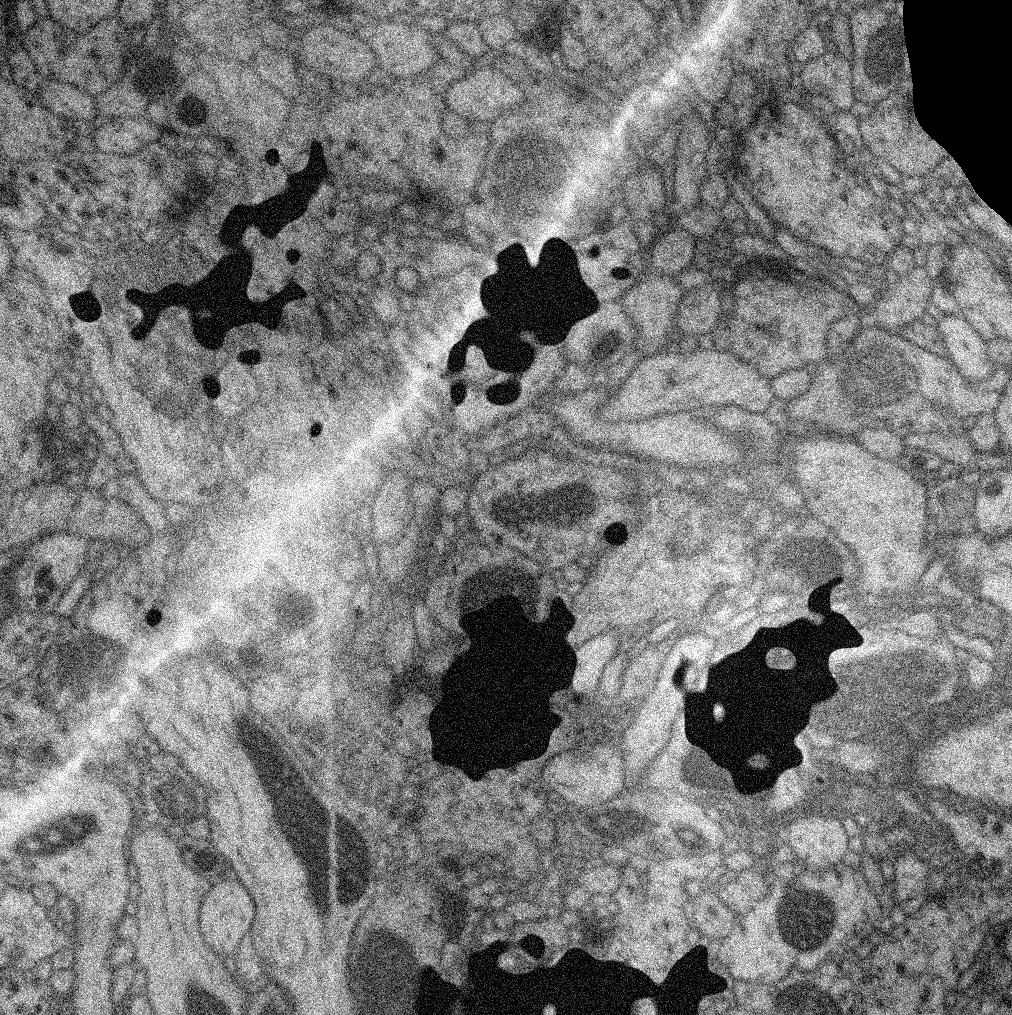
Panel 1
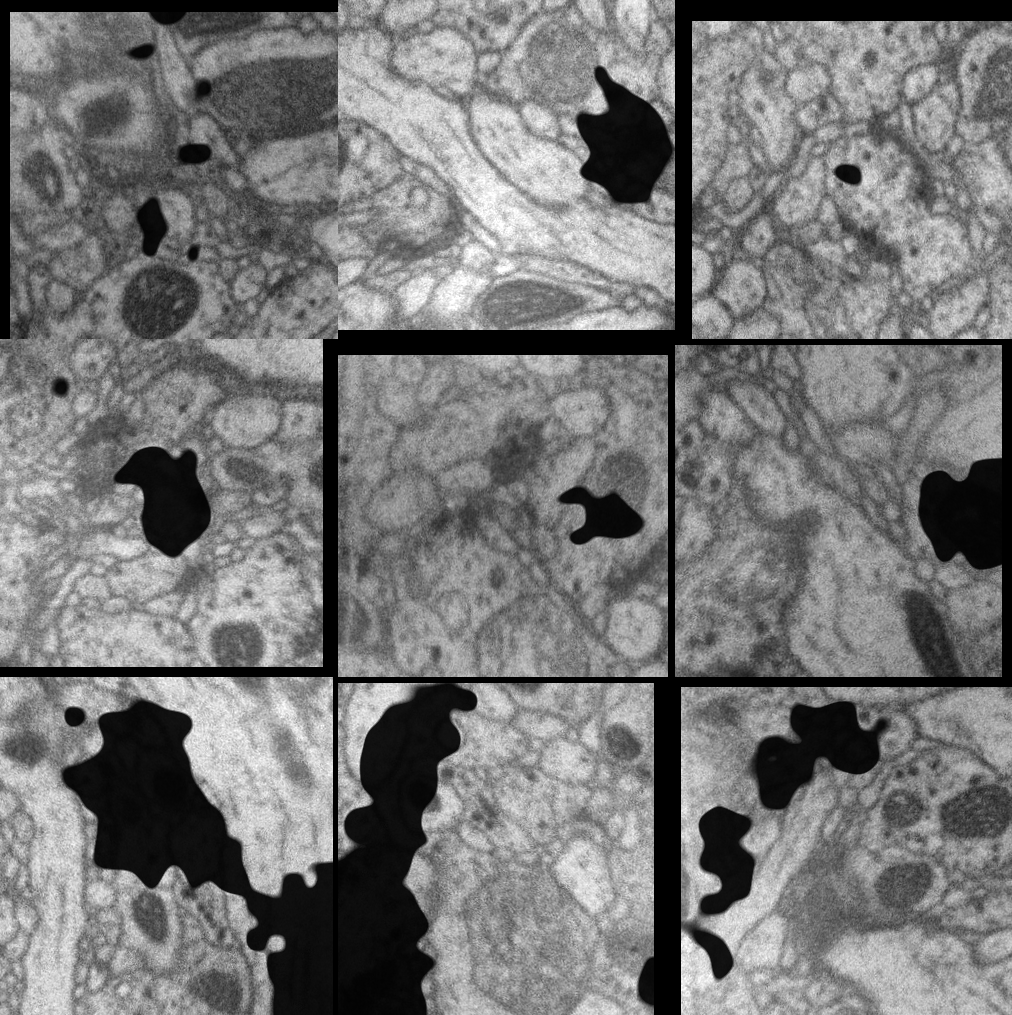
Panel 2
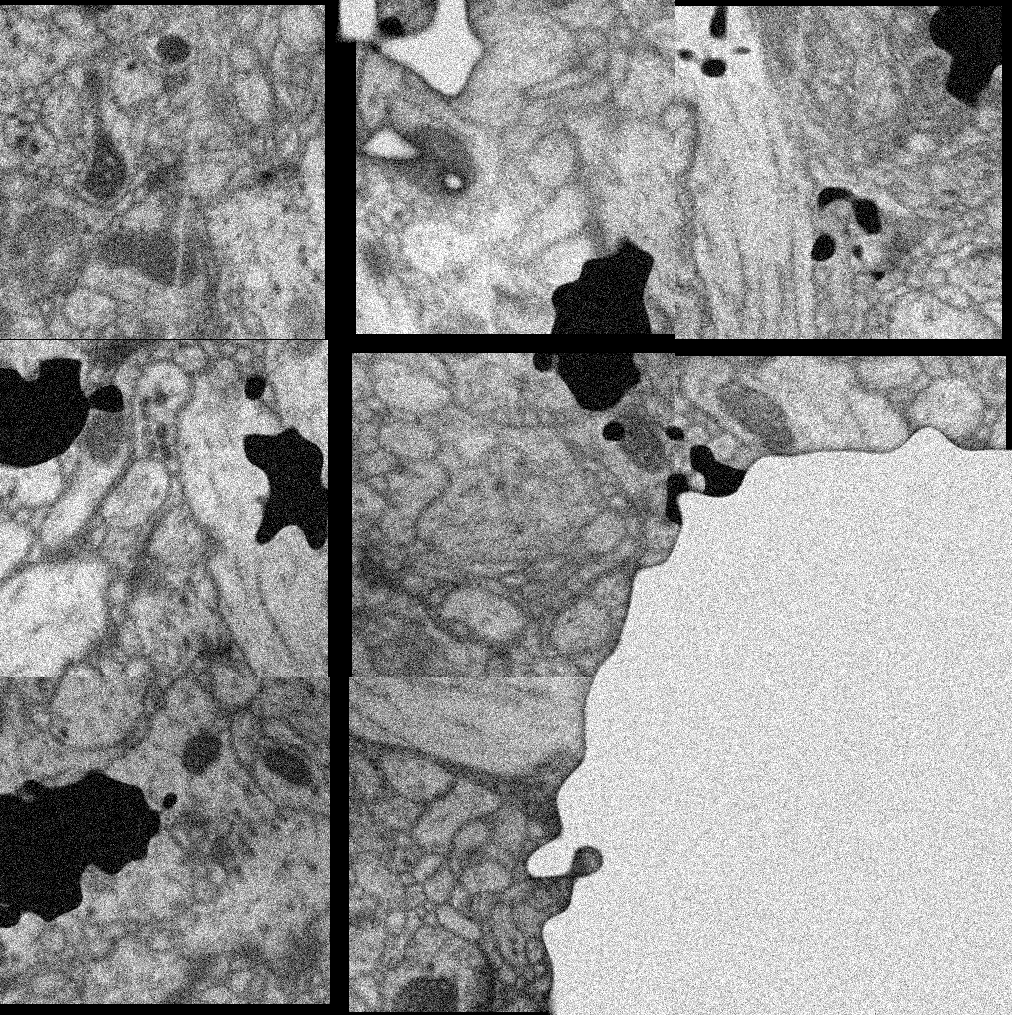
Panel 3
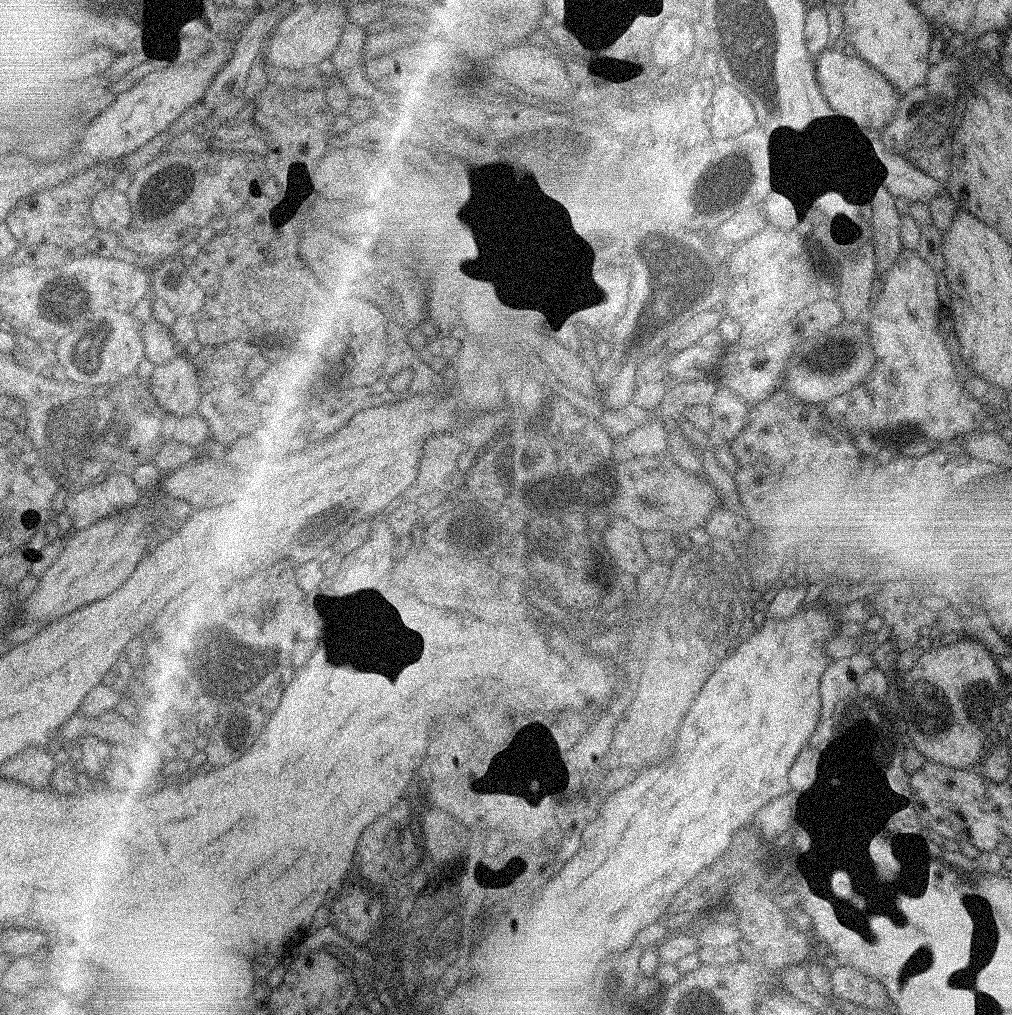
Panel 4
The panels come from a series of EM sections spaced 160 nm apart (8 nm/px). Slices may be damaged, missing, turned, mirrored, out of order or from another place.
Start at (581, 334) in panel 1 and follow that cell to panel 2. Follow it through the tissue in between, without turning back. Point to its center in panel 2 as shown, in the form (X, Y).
(713, 320)

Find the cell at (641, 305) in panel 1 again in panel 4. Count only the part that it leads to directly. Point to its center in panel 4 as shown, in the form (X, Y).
(172, 388)

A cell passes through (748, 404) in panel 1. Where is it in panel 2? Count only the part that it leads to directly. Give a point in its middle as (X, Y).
(445, 57)

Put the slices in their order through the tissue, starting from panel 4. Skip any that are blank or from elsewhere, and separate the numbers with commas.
4, 3, 2, 1

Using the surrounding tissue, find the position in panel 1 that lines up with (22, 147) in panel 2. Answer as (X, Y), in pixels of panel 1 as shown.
(655, 801)

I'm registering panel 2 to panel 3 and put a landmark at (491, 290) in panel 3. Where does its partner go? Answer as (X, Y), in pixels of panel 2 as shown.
(693, 998)

